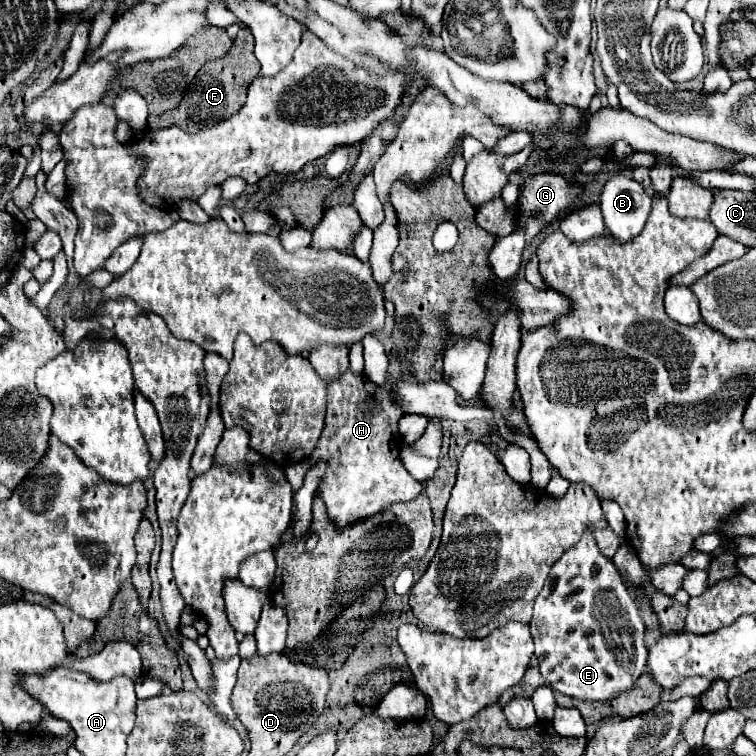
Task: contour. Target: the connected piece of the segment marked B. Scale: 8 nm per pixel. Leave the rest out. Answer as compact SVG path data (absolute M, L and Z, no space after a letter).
M616 175L604 185L600 207L608 233L620 243L626 243L644 229L652 209L652 197L638 181Z

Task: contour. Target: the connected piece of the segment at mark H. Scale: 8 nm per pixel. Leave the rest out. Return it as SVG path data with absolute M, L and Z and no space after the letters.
M390 359L386 385L374 385L364 375L354 375L348 371L340 381L328 383L328 411L326 427L318 439L312 453L310 465L318 459L328 461L328 471L318 487L328 515L340 525L350 525L356 519L370 517L380 509L396 501L410 501L420 491L422 485L412 479L400 461L402 437L398 433L398 419L402 415L400 407L388 395L388 385L402 379L404 365L398 359Z

